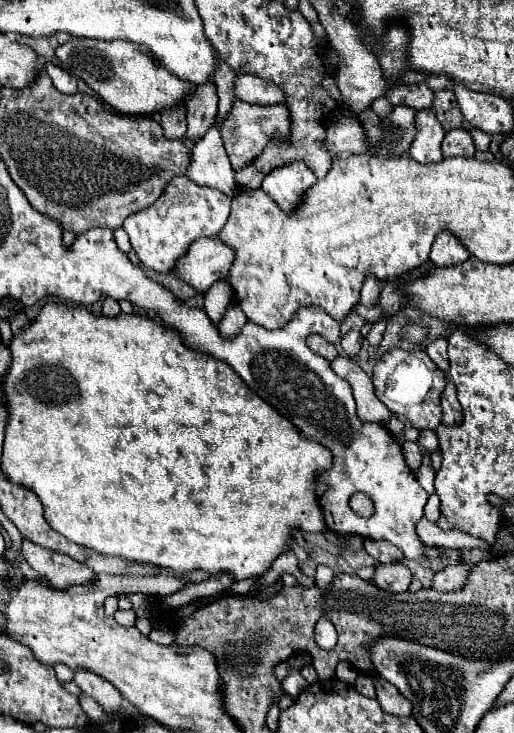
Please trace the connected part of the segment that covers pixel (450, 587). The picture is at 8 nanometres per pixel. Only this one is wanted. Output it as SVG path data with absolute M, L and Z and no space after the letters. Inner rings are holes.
M474 563L456 565L456 567L448 567L440 573L436 573L432 589L436 589L436 591L458 591L458 589L462 589L470 571L475 566Z

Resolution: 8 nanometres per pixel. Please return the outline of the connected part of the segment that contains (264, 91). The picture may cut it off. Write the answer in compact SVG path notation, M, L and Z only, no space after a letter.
M238 75L234 93L240 101L246 101L246 103L258 103L258 105L286 103L286 95L276 83L254 75Z

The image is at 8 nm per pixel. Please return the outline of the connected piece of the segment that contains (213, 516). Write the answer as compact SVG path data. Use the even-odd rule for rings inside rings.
M48 303L42 307L38 317L12 339L10 349L14 361L10 365L10 375L4 379L6 409L10 419L3 444L2 471L14 483L26 485L36 491L36 495L40 495L48 523L70 541L84 545L100 555L118 555L136 563L168 567L178 575L186 575L194 569L204 569L210 575L230 573L234 579L248 579L262 577L272 567L276 557L282 555L286 547L290 547L294 529L314 533L328 529L316 495L316 475L320 469L326 471L332 467L332 453L324 445L306 439L292 425L292 421L288 421L272 405L258 397L232 371L228 363L182 345L180 335L164 323L140 317L136 313L104 317L92 315L84 307ZM274 547L280 547L280 553L276 553Z

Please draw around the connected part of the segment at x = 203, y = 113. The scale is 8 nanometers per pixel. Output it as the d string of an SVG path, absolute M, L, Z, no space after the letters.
M212 83L196 85L186 99L186 115L188 115L188 133L186 139L200 141L206 131L212 127L218 111L218 95Z

